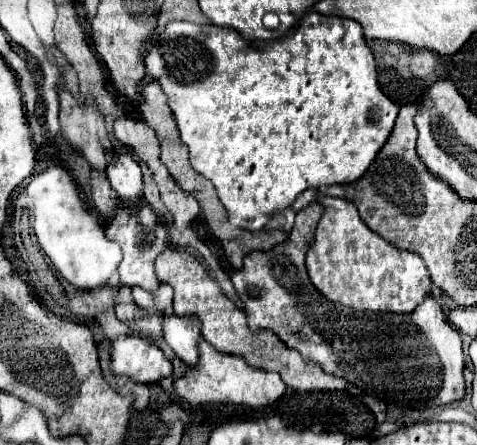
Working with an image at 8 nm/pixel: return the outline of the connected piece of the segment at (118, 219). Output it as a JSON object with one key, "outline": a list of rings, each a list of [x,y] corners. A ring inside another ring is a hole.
{"outline":[[[139,206],[137,210],[127,210],[121,208],[117,210],[117,214],[107,222],[105,226],[105,234],[111,242],[117,242],[123,250],[123,260],[119,264],[119,276],[121,276],[121,284],[123,286],[139,286],[147,292],[157,292],[159,288],[159,280],[155,276],[153,270],[153,262],[155,258],[169,246],[169,236],[167,236],[167,228],[165,224],[157,218],[157,214],[149,208],[149,206]]]}

